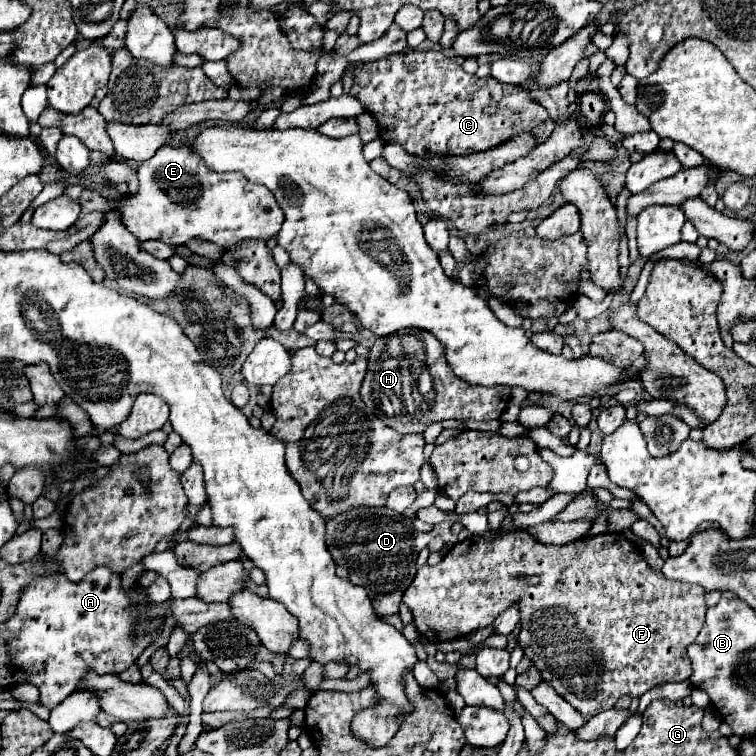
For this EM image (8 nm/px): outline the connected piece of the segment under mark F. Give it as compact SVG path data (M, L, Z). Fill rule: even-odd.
M514 528L512 532L490 530L480 536L468 536L454 544L440 564L418 568L412 584L404 592L404 604L410 608L418 632L438 644L462 638L472 630L492 624L512 600L520 602L520 644L524 654L542 672L544 682L548 682L578 712L590 718L612 708L624 694L636 698L658 684L688 680L692 666L686 656L686 646L696 640L704 624L704 594L706 590L698 584L668 580L662 572L652 570L640 548L630 540L626 542L624 538L620 540L612 534L604 534L580 538L564 546L542 546L528 534L528 530ZM520 574L538 576L538 584L528 586L516 582ZM558 578L564 580L562 588L556 588Z

